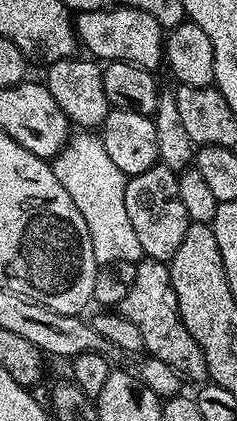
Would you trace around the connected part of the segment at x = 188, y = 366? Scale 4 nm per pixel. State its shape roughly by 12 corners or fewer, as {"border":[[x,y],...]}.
{"border":[[145,258],[119,311],[144,351],[186,381],[209,380],[181,324],[169,269]]}

